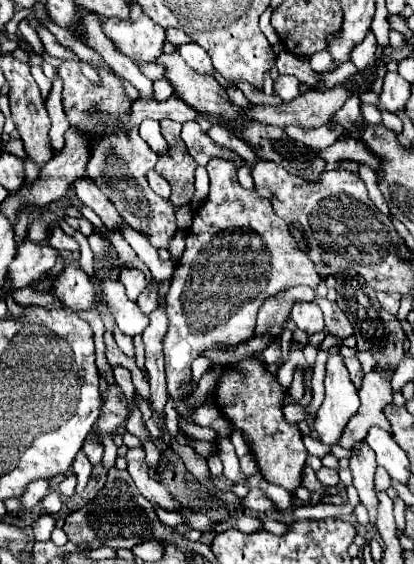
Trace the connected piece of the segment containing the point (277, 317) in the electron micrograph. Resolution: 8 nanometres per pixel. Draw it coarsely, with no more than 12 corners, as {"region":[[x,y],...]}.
{"region":[[301,285],[269,297],[261,305],[255,335],[283,331],[295,299],[313,301]]}

